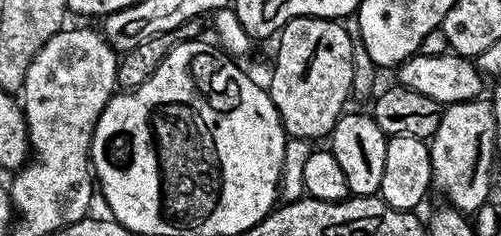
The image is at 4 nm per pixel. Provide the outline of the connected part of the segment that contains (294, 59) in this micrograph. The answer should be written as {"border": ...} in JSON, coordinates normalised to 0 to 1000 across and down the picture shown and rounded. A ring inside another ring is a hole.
{"border":[[[639,68],[585,76],[555,140],[557,208],[549,220],[549,292],[541,305],[537,403],[557,475],[557,513],[575,581],[591,576],[623,602],[659,581],[677,496],[695,453],[693,419],[705,407],[707,263],[705,182],[677,85],[643,85]]]}

